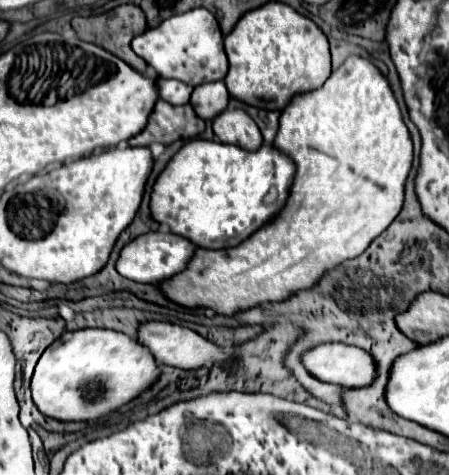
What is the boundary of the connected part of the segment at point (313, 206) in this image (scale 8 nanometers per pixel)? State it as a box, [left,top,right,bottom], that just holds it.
[162,54,414,314]

